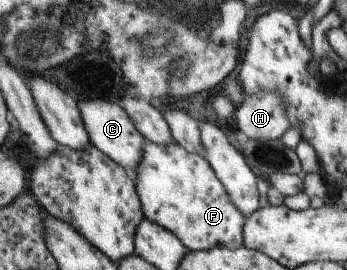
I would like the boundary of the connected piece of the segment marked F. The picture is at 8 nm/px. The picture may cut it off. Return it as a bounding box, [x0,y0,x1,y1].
[134,140,246,251]

